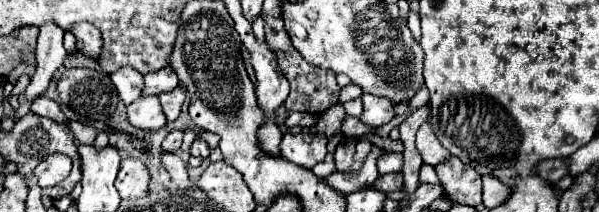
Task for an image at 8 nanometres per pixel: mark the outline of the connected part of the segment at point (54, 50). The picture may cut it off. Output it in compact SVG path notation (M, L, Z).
M46 22L40 28L40 36L38 36L38 48L36 48L36 58L38 58L38 66L36 72L30 80L30 86L26 88L24 96L28 100L34 100L38 96L42 96L42 92L48 88L50 78L54 74L54 70L58 70L62 66L62 62L66 60L66 50L62 46L62 28L56 26L54 22Z

